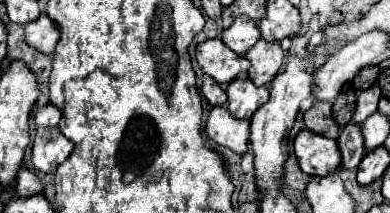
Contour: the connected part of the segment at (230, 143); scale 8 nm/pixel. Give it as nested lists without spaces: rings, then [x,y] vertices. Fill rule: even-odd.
[[[227,106],[211,108],[207,122],[205,122],[205,132],[211,140],[215,140],[217,144],[221,144],[237,154],[247,152],[249,120],[237,120],[235,116],[231,116]]]

